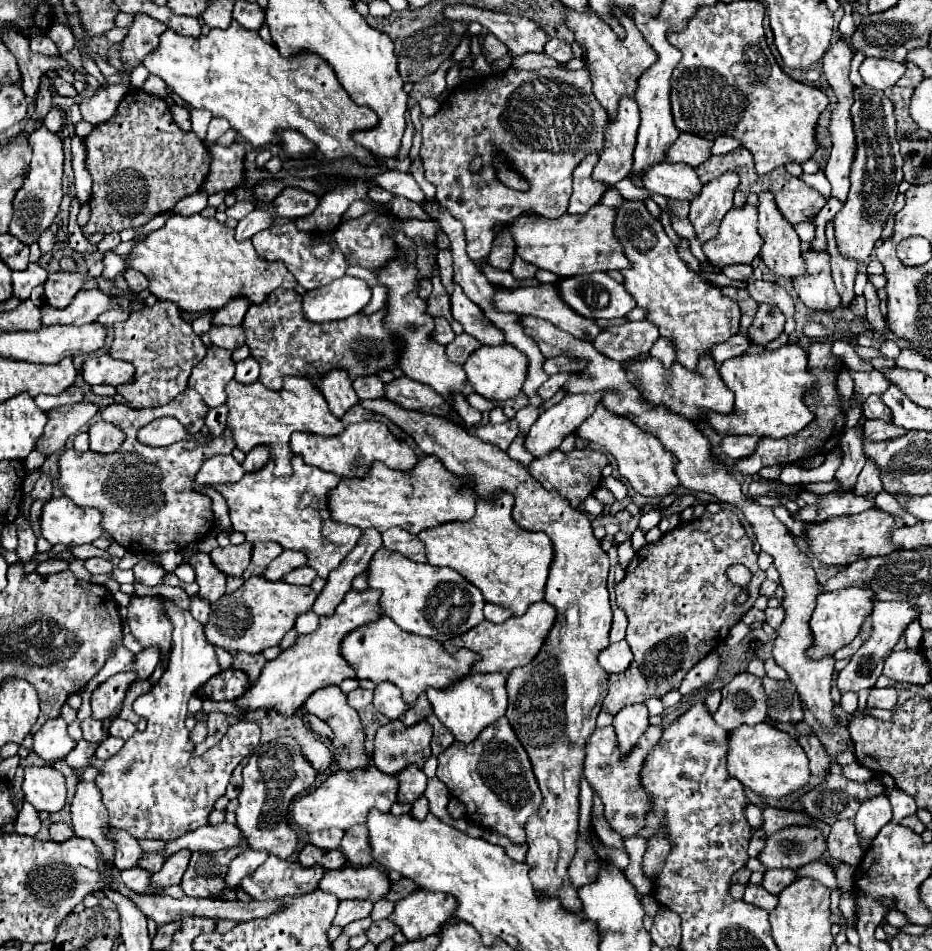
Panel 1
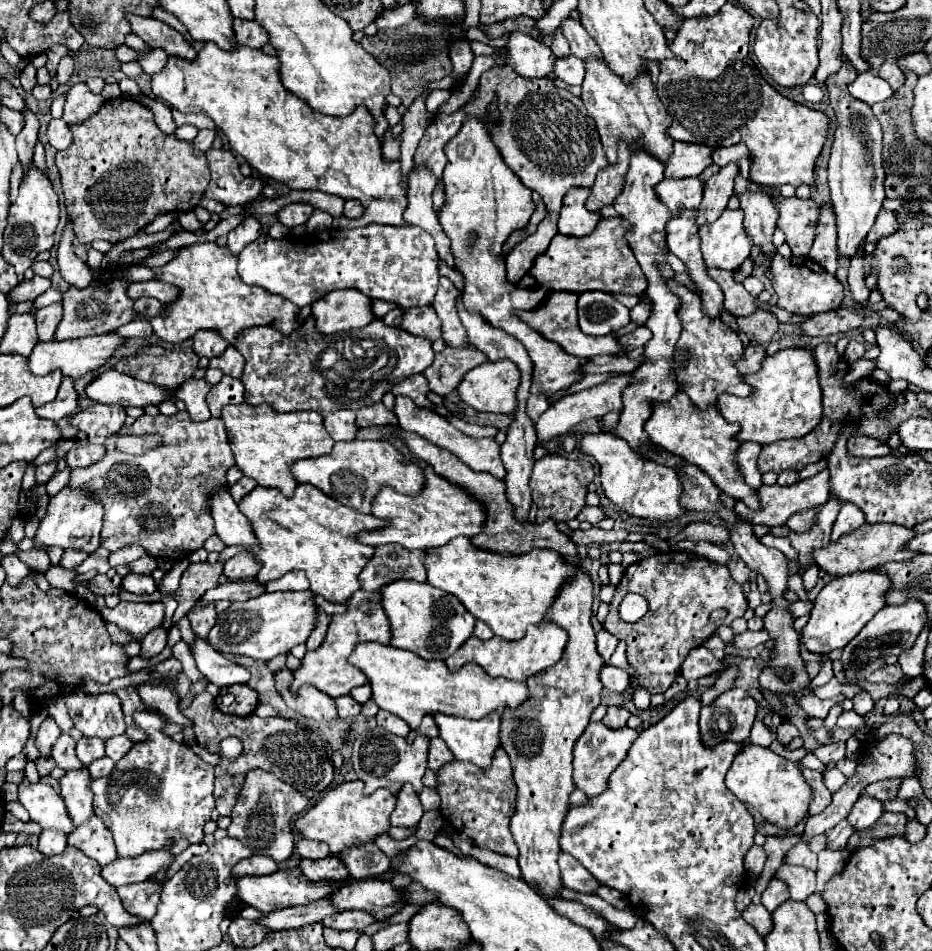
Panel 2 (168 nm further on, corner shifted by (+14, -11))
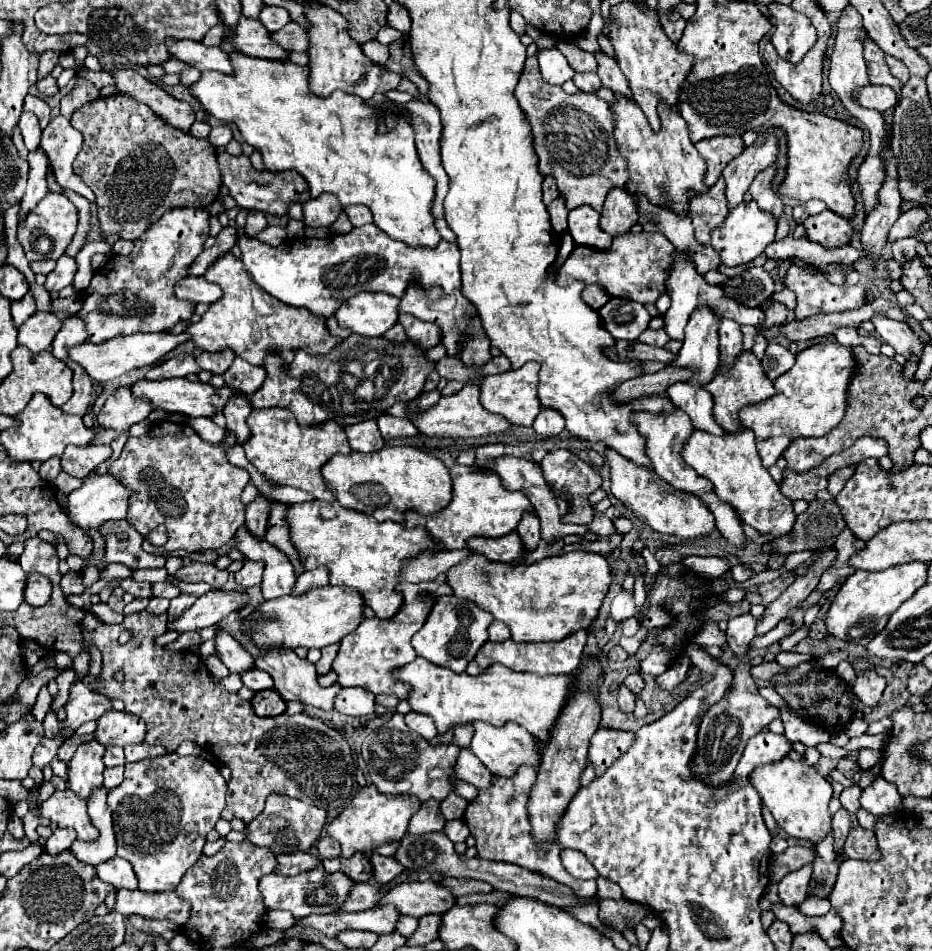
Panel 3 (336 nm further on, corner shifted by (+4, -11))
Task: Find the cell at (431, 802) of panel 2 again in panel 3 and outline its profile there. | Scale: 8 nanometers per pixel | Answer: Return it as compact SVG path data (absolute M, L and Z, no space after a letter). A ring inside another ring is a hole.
M452 792L452 794L448 794L448 798L444 798L440 802L440 810L442 810L442 814L444 814L446 820L454 820L454 818L462 818L466 804L468 802L464 798L460 798L458 794Z

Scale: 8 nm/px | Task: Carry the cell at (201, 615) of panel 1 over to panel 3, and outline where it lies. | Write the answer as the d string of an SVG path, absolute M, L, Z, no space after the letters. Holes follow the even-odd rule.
M246 670L246 674L240 674L242 684L250 690L268 690L272 688L272 678L264 670Z

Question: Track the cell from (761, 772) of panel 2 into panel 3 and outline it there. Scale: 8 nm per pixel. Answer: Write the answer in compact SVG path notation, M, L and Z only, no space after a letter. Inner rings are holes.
M786 756L782 758L782 762L770 762L768 766L758 766L750 774L750 784L756 788L764 806L768 806L774 820L788 836L804 838L818 844L830 830L828 802L832 798L832 786L812 766L792 762Z

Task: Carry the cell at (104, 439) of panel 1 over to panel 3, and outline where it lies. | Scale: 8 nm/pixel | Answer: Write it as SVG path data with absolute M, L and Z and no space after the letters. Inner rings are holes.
M98 444L68 446L64 456L62 456L62 470L66 474L70 474L70 476L84 478L98 464L108 460L110 456L112 456L112 448L110 446L98 446Z

